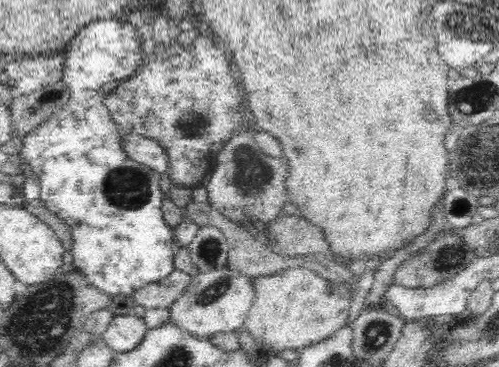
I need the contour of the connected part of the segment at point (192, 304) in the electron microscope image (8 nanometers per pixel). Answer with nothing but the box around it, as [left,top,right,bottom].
[169,268,254,341]

